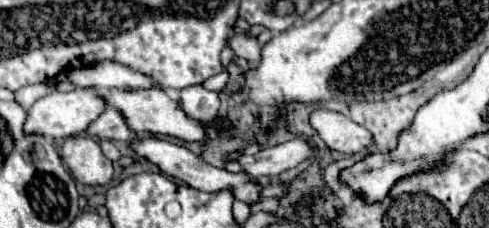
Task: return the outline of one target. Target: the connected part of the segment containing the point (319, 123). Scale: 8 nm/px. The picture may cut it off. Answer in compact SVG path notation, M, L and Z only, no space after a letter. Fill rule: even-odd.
M315 109L309 117L311 127L333 151L353 155L371 143L371 133L337 111Z

